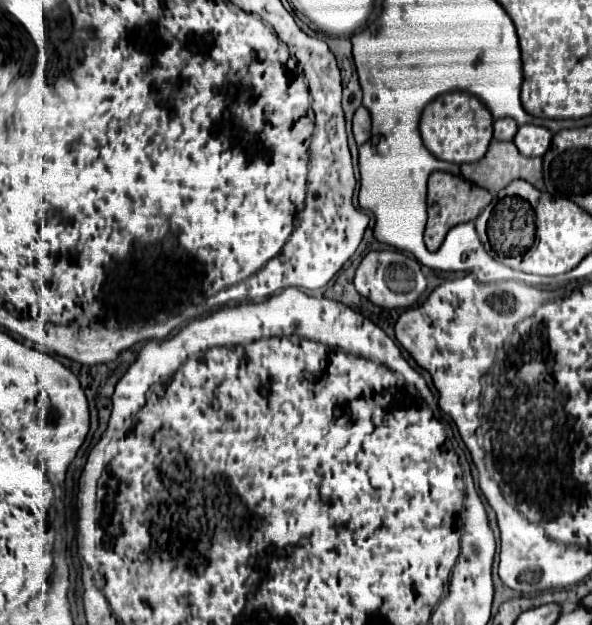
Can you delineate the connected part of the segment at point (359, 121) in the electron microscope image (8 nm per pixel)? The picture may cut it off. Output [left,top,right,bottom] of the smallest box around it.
[352,107,370,145]

